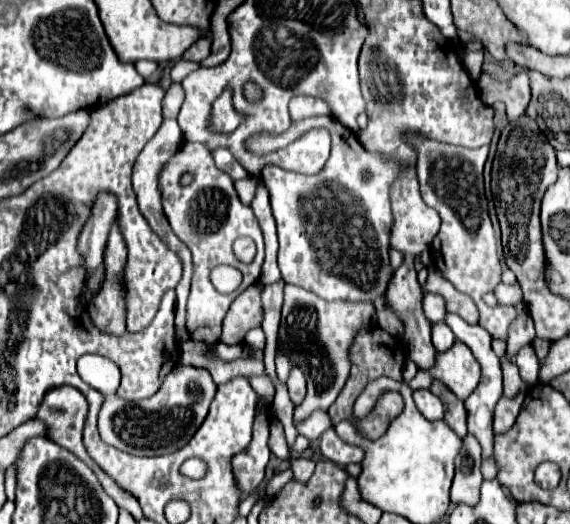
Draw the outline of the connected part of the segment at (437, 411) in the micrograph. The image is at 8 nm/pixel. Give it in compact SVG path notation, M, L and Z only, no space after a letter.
M428 389L414 391L414 401L416 401L416 407L420 409L420 413L428 421L444 419L444 405L442 405L442 401L434 393L430 393Z

